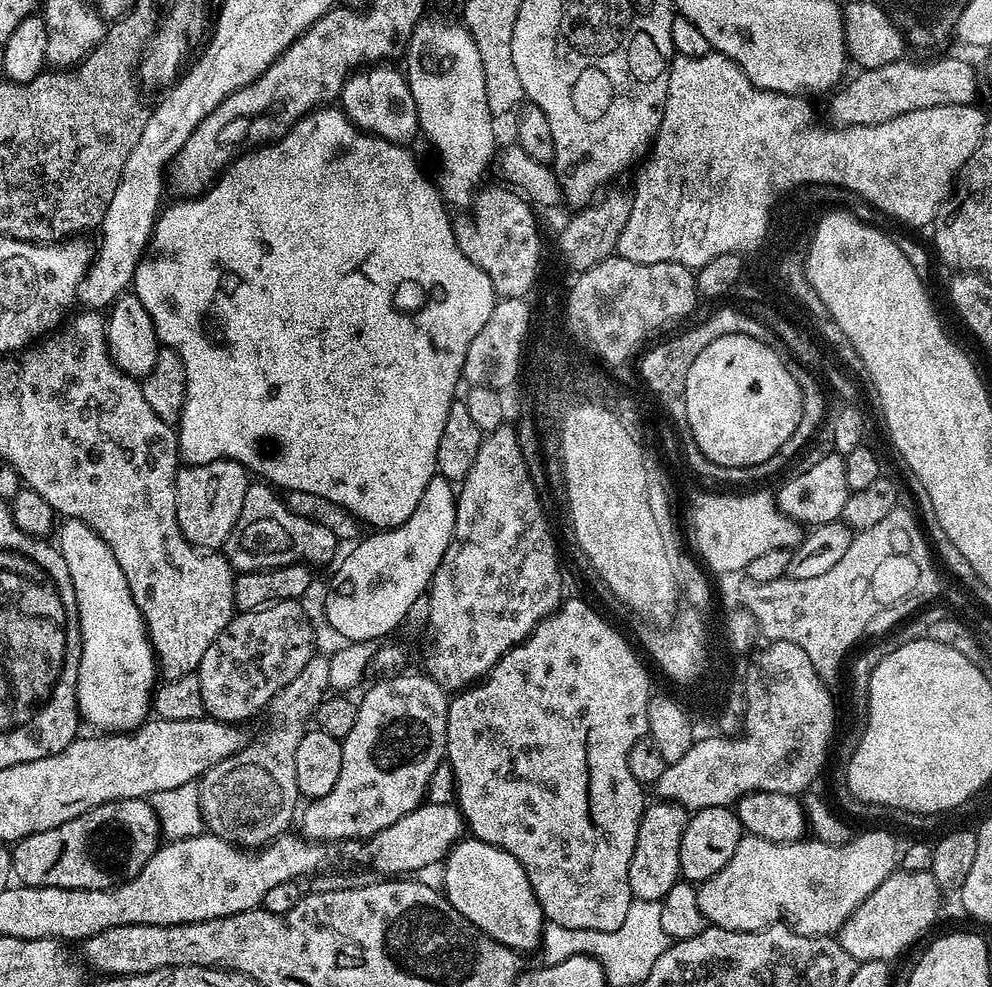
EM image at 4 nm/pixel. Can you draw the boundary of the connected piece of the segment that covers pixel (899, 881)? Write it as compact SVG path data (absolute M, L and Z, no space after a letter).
M893 870L872 894L858 905L852 912L852 917L845 922L838 933L840 945L857 962L866 960L883 960L892 962L895 956L900 956L932 923L936 920L936 911L940 908L942 893L940 887L934 882L931 871L906 872Z

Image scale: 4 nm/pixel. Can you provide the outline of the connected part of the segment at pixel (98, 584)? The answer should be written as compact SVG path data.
M65 519L63 521L64 525L60 528L60 540L58 539L58 547L60 549L60 553L62 554L62 558L66 562L66 570L70 570L70 582L74 586L74 608L80 611L80 665L75 665L74 668L74 691L76 693L76 707L78 709L79 715L83 717L85 721L88 720L90 723L93 724L94 727L100 728L96 730L103 730L105 733L108 734L115 734L118 732L126 732L129 730L135 730L140 727L141 724L145 723L146 717L149 715L147 712L150 712L150 705L153 703L154 700L154 689L157 687L158 684L158 661L156 659L156 654L152 650L152 643L148 641L148 631L146 630L146 626L144 625L144 621L140 619L140 611L138 610L138 606L134 602L134 598L130 594L130 586L126 582L126 574L122 574L122 566L118 566L118 562L112 556L112 551L110 550L110 546L106 546L106 542L102 542L102 538L98 538L98 534L92 529L90 526L86 526L86 522L82 522L81 520L69 520Z

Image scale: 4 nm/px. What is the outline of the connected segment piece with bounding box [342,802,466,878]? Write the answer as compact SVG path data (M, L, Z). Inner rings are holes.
M424 802L410 814L398 818L394 826L386 826L386 830L367 837L366 842L346 840L343 841L342 848L346 859L369 860L385 877L400 878L405 874L415 874L422 870L422 866L441 863L465 832L464 813L455 803Z

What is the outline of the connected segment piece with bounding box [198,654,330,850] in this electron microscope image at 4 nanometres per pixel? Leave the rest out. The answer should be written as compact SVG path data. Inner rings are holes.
M314 654L302 674L268 705L266 715L272 728L253 740L251 737L242 750L210 766L200 777L201 817L211 835L221 836L237 848L255 850L291 829L288 827L292 824L296 803L302 800L294 774L294 754L298 754L298 742L302 742L317 706L330 692L330 659L320 655Z

